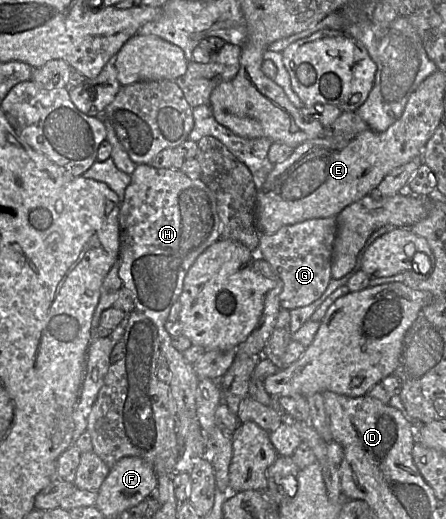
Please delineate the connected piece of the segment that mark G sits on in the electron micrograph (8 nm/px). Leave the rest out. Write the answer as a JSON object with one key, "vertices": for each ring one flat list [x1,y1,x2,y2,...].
{"vertices":[[328,217,283,226,274,234,261,234,256,254,269,262,283,282,279,297,282,309,293,310,307,306,322,296,332,279,336,232,336,217]]}

